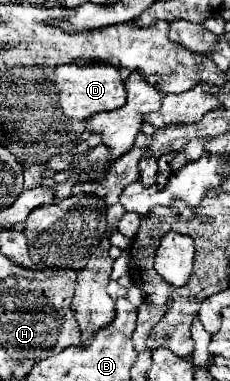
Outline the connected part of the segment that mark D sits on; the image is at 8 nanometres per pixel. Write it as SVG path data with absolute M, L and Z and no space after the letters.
M89 61L87 65L79 67L79 65L66 65L67 68L57 71L57 87L59 87L59 103L63 107L63 113L71 119L87 119L95 113L101 111L113 111L125 105L125 83L119 77L119 71L115 71L115 67L111 67L105 61Z

